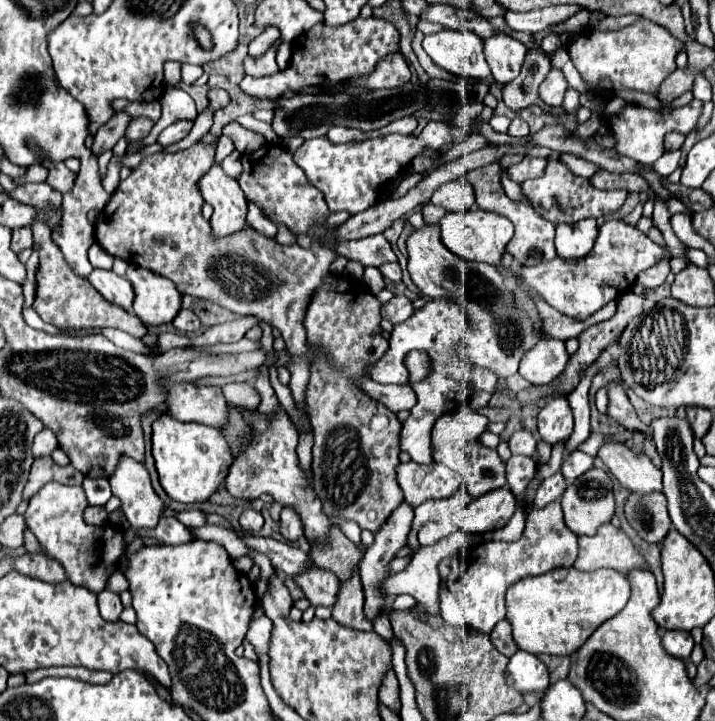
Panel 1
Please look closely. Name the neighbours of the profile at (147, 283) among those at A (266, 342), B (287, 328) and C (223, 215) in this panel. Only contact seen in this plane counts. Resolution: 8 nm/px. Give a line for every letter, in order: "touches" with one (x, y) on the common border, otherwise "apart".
A: apart
B: touches (158, 274)
C: apart

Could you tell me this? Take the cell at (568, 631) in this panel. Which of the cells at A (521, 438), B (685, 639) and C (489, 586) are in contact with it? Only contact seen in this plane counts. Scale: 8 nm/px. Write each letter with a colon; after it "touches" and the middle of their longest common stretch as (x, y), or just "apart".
A: apart
B: apart
C: touches (524, 578)

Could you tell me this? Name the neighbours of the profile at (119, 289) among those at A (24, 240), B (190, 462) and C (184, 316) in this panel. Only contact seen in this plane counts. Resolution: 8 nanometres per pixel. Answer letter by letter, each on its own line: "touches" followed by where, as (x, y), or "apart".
A: apart
B: apart
C: apart

